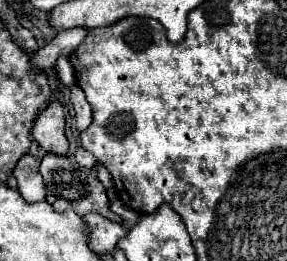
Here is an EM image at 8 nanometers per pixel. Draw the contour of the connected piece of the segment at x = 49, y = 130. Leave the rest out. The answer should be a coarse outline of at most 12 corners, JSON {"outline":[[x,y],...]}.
{"outline":[[53,101],[31,135],[47,153],[65,155],[63,105]]}

